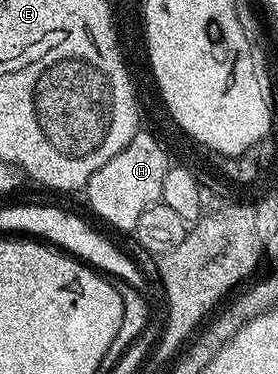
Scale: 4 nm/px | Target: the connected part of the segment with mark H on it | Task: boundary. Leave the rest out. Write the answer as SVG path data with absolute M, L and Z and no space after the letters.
M140 131L130 140L128 147L124 147L124 151L112 155L100 171L90 176L84 196L91 211L100 220L107 221L114 229L133 231L142 212L161 202L164 179L170 168L172 161L165 147L152 134Z

